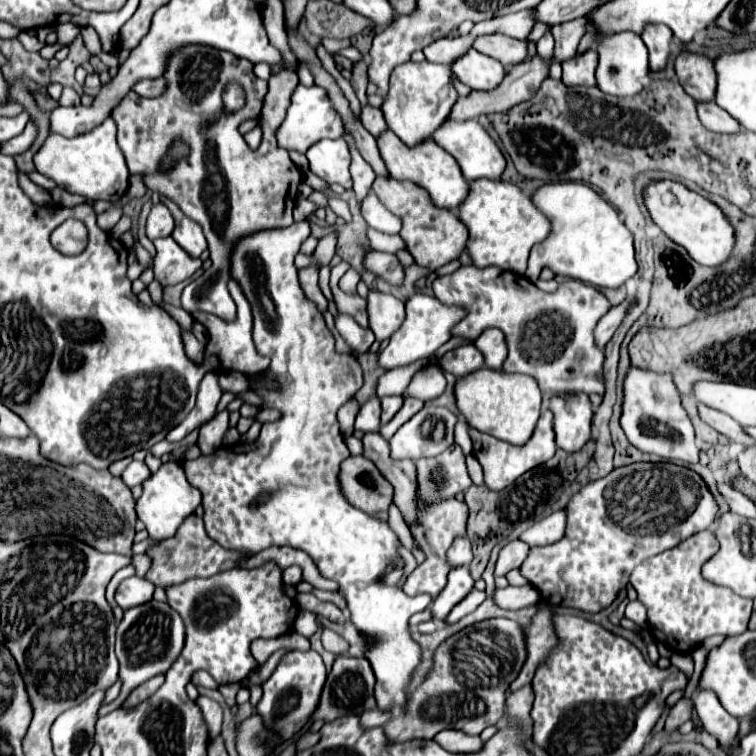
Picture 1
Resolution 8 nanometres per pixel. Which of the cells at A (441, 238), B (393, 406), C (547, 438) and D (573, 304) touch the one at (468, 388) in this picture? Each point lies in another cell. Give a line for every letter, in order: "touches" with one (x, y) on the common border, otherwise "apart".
A: apart
B: apart
C: touches (508, 441)
D: touches (525, 374)

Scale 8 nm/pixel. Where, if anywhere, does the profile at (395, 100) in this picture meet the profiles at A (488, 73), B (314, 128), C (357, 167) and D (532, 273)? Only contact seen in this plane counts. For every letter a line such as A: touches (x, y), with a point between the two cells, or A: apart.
A: touches (452, 68)
B: apart
C: apart
D: apart

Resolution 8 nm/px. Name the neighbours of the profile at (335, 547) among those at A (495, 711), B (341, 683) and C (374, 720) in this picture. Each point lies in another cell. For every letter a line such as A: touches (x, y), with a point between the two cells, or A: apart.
A: touches (407, 701)
B: touches (375, 679)
C: touches (385, 711)

